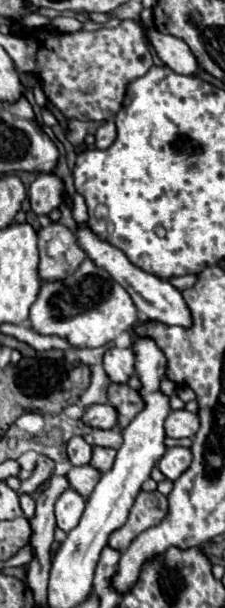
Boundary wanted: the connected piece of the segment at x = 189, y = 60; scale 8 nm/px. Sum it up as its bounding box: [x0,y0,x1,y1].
[148,29,200,75]

